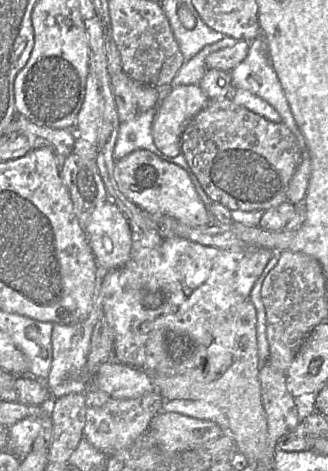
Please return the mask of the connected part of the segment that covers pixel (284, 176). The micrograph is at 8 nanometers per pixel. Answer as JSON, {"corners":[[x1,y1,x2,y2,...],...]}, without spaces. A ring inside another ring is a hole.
{"corners":[[230,97,210,99,189,121,182,134,181,151,210,200,230,211,264,212,287,201,289,182,302,159,296,137,282,122,271,122,235,104]]}

